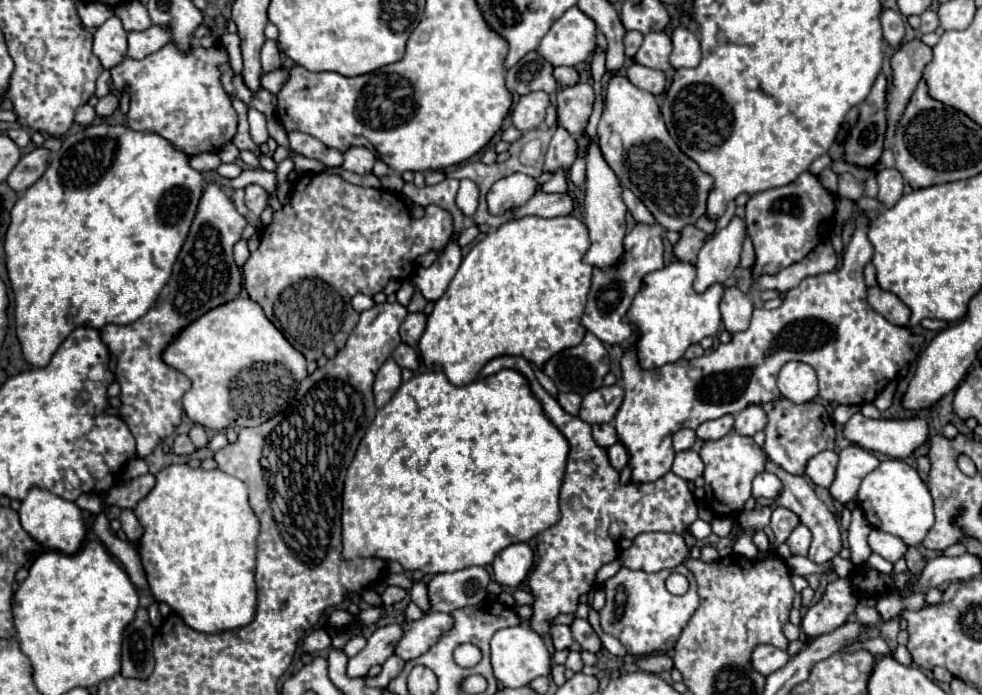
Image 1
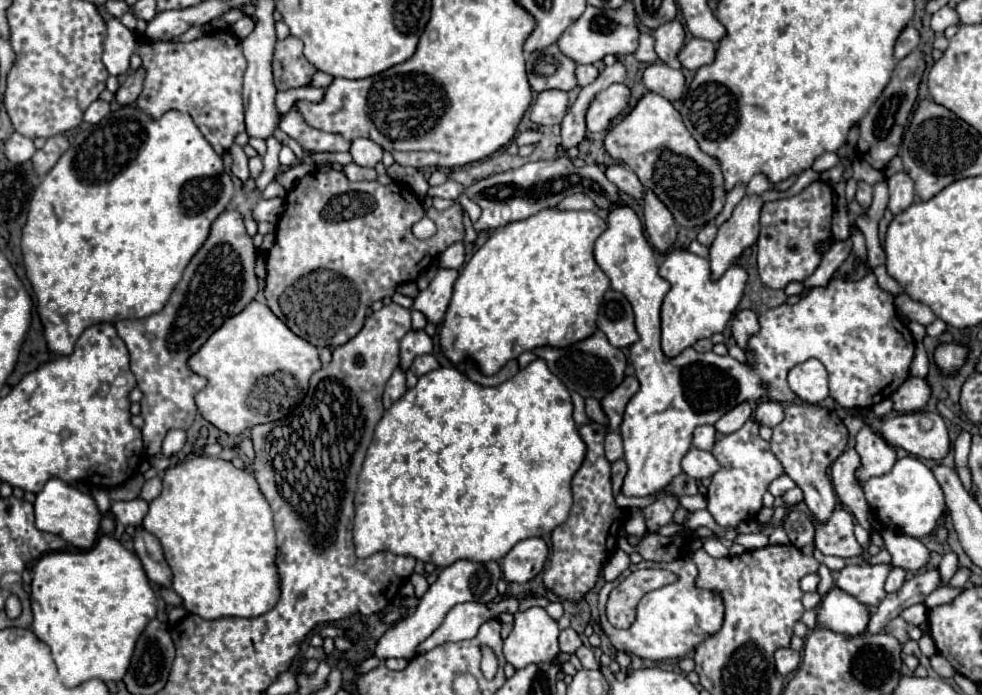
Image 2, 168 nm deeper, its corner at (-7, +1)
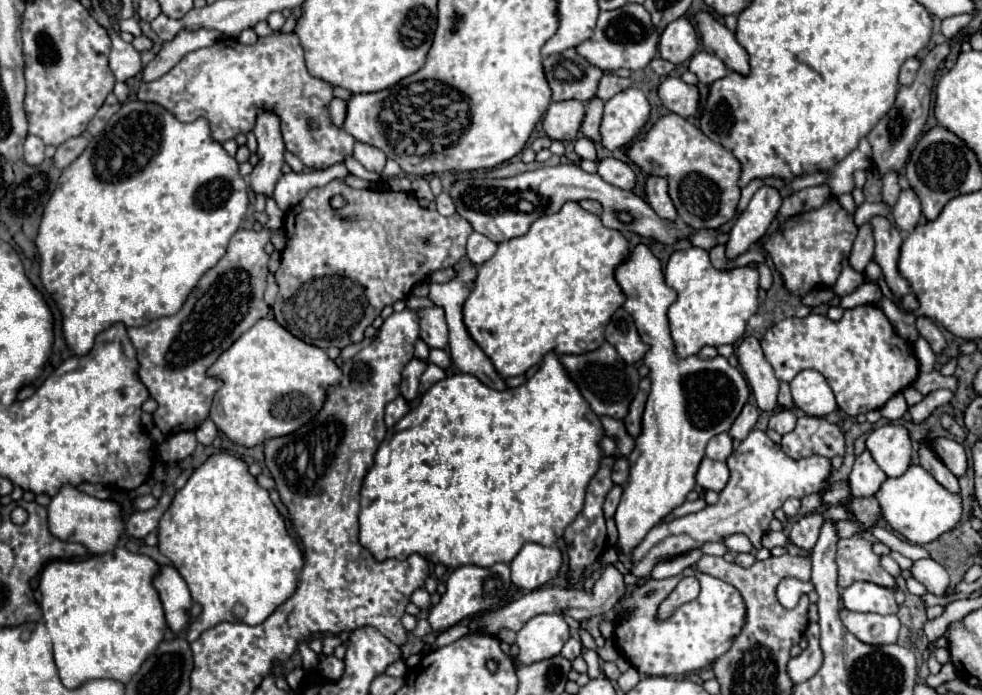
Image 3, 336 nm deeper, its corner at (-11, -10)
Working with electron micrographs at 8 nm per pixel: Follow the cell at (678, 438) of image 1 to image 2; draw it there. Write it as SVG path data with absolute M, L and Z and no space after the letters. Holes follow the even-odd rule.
M702 425L694 431L694 439L692 439L692 445L698 447L698 449L704 449L704 451L710 451L716 443L716 429L714 425Z

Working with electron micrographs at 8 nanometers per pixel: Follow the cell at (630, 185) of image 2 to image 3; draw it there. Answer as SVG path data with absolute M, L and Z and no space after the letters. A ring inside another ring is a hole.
M606 158L598 164L598 174L610 182L612 186L618 186L622 190L632 190L636 184L636 174L634 170L622 162L622 160L614 160L614 158Z

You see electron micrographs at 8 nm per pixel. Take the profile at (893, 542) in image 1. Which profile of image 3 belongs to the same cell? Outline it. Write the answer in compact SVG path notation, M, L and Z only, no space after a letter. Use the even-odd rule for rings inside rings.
M932 558L916 560L912 564L910 572L912 572L912 578L916 578L918 582L922 582L928 588L928 592L932 592L932 594L938 594L940 596L950 586L950 580L948 580L946 570L938 562L934 562Z

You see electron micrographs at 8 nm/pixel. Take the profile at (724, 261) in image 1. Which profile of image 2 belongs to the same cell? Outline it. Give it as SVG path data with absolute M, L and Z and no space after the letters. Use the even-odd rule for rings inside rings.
M746 195L736 207L732 217L718 229L718 235L710 247L712 279L718 279L744 249L756 243L760 233L760 195Z

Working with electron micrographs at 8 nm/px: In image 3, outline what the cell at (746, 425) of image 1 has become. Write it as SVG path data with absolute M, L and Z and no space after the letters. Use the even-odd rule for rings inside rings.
M780 410L770 416L768 428L776 430L778 434L788 434L796 426L796 414L792 410Z

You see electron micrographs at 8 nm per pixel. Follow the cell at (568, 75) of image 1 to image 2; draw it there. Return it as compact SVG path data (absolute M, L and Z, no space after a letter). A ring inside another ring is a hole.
M578 65L576 69L576 77L578 77L578 85L580 87L586 87L590 85L596 77L598 77L598 67L596 65Z

